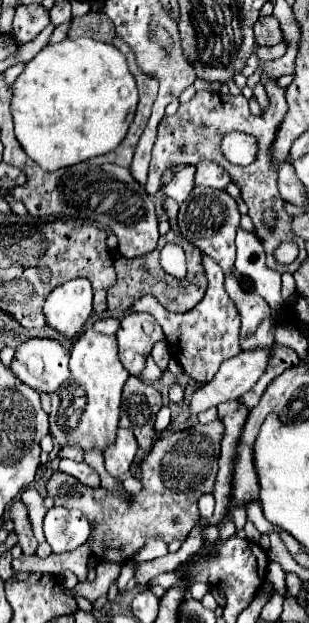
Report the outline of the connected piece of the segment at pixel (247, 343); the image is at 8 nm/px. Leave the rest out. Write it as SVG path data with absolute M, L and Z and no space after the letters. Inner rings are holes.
M265 320L265 322L261 322L261 326L257 328L257 332L251 338L241 340L241 346L243 346L243 350L255 350L255 348L271 346L273 342L275 342L275 338L273 338L273 320Z

